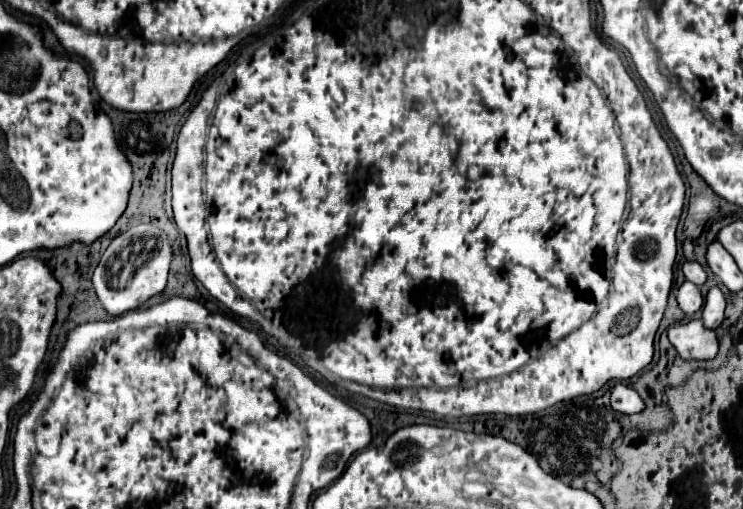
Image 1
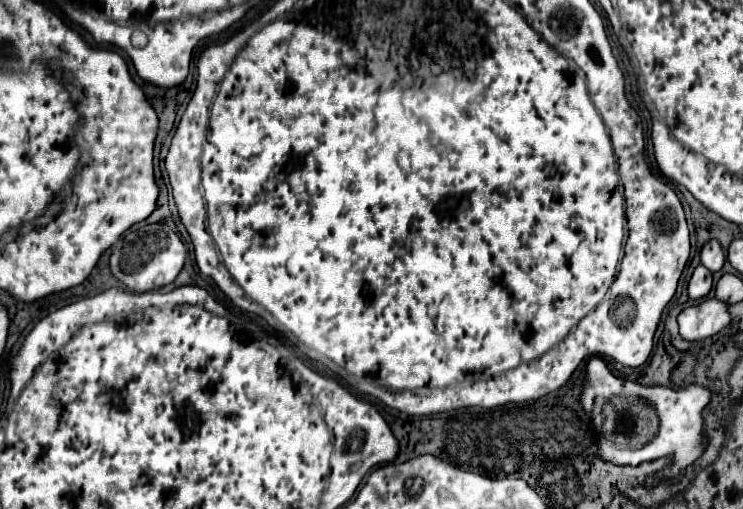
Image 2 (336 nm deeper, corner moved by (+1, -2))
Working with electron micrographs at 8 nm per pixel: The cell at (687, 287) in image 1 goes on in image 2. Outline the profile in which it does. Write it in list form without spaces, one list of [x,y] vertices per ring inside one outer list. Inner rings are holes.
[[[699,265],[689,281],[689,299],[697,301],[703,299],[711,291],[711,271],[707,271],[703,265]]]

